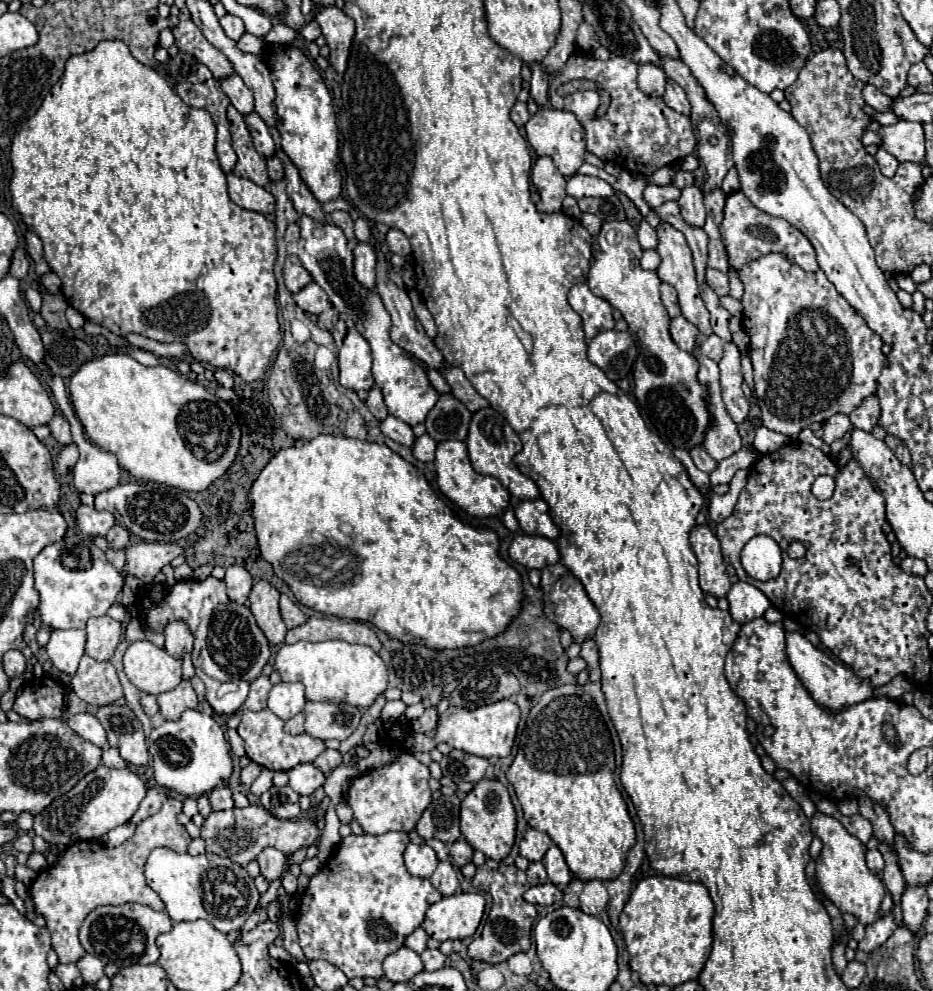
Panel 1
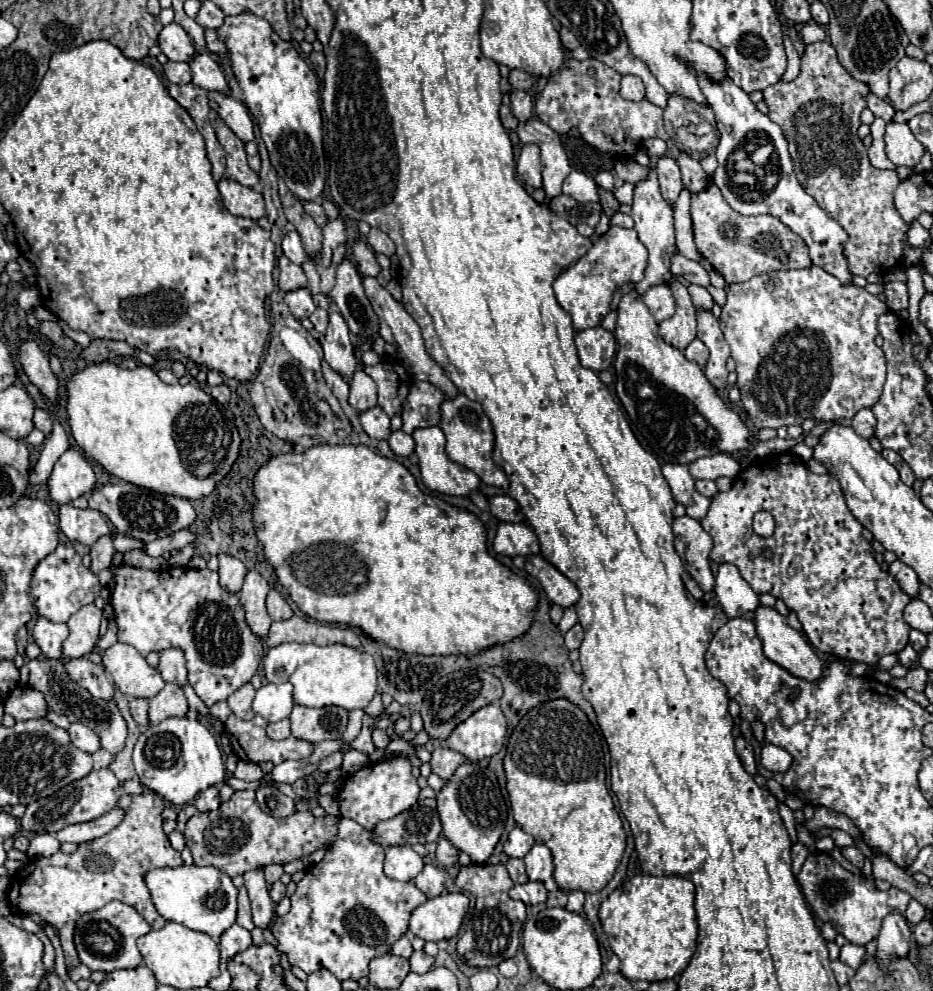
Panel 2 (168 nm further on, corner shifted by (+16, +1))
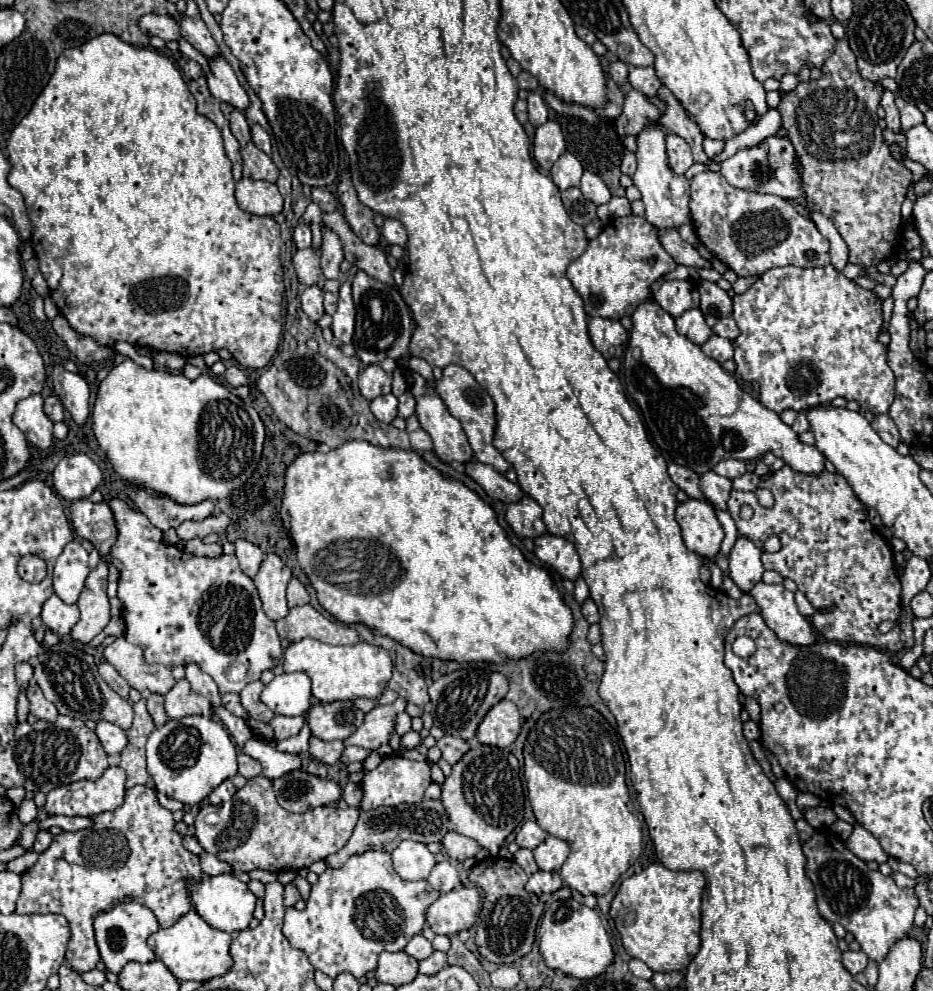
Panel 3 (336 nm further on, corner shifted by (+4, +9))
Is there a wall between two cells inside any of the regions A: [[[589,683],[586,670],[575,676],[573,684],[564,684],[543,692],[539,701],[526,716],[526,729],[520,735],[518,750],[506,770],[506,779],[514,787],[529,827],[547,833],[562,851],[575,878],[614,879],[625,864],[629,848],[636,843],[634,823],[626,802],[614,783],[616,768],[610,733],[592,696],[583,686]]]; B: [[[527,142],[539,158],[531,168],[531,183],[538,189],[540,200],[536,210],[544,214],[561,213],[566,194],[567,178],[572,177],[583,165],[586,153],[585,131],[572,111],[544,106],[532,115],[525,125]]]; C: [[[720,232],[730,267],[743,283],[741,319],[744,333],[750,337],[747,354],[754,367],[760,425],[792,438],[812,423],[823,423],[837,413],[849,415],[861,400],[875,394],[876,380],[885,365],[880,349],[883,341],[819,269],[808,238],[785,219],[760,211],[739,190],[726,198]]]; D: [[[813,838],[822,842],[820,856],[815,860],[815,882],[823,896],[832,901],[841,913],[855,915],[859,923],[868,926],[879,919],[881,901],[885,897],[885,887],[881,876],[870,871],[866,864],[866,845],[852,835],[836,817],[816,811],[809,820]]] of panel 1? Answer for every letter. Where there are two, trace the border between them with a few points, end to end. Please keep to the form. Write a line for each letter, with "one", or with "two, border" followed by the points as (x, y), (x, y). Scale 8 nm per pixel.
A: one
B: two, border (539, 157), (548, 156), (553, 165), (567, 177)
C: two, border (736, 270), (749, 260), (769, 251), (781, 252), (805, 270), (819, 270)
D: one

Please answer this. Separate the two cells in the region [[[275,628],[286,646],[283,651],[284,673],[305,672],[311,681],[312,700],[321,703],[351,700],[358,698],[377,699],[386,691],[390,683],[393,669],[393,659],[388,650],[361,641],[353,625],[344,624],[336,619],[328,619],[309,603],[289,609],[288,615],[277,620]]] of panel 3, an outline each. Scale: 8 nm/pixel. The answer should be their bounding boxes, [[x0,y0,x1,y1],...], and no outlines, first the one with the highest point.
[[275,603,361,645],[284,638,393,703]]

